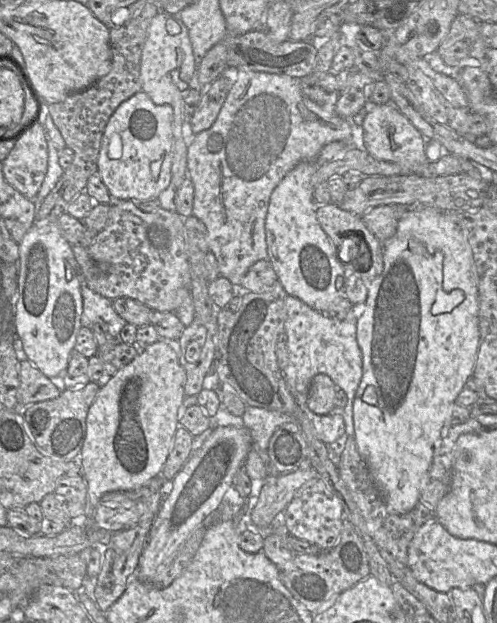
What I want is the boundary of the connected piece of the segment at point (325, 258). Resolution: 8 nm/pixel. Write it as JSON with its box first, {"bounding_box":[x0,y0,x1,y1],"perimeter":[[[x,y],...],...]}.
{"bounding_box":[265,141,347,313],"perimeter":[[[332,141],[322,148],[315,160],[298,163],[274,188],[265,218],[267,259],[276,272],[278,282],[288,295],[297,297],[311,308],[323,313],[326,313],[344,295],[344,281],[347,274],[338,258],[339,245],[337,247],[333,245],[317,220],[317,205],[314,201],[311,177],[321,164],[333,160],[346,148],[345,143]]]}

